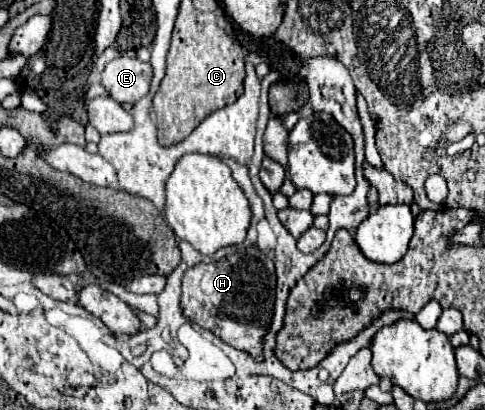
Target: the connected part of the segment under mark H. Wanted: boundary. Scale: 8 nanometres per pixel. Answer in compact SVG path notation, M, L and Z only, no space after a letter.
M256 246L244 254L232 254L220 262L198 264L186 270L182 278L182 308L190 322L214 332L226 344L262 358L262 336L268 330L274 304L274 262Z

